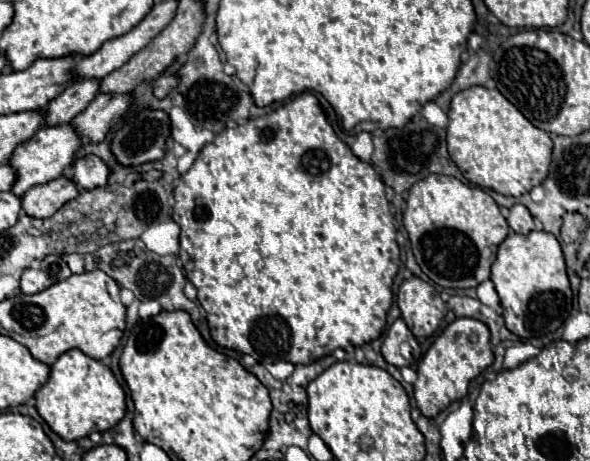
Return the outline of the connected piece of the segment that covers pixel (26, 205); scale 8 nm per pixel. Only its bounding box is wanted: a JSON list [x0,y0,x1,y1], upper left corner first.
[21,176,79,218]

